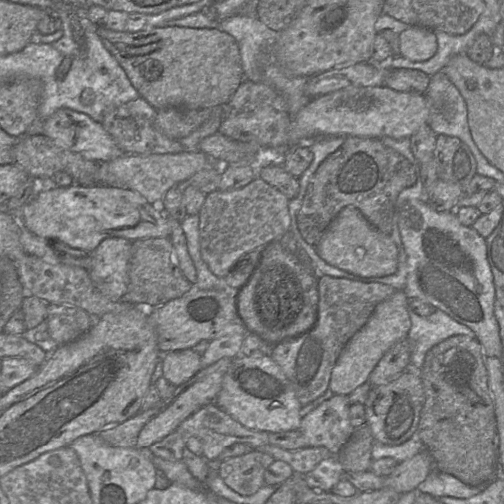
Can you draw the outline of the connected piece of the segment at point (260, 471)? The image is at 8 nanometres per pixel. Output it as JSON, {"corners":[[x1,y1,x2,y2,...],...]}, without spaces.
{"corners":[[252,450,223,460,219,464,219,476,236,493,251,496,265,485,265,471,274,461,270,455]]}

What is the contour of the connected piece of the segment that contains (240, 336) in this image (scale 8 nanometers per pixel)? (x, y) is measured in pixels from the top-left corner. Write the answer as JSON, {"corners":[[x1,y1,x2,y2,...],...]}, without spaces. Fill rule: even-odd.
{"corners":[[237,322,220,332,201,355,201,369,206,368,222,358,235,358,240,349,247,331]]}

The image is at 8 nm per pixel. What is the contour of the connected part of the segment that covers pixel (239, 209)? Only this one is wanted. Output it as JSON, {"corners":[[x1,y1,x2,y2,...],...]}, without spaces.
{"corners":[[260,177,246,186,231,190,215,190,206,196,199,212,199,238,201,256,210,271,219,278,227,276,233,265,246,253,276,241,290,230,289,199]]}

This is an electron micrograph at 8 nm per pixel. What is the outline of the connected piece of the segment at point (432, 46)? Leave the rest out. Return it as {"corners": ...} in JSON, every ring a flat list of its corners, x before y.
{"corners":[[411,26,399,35,400,56,413,61,423,62,437,51,435,33,429,29]]}

